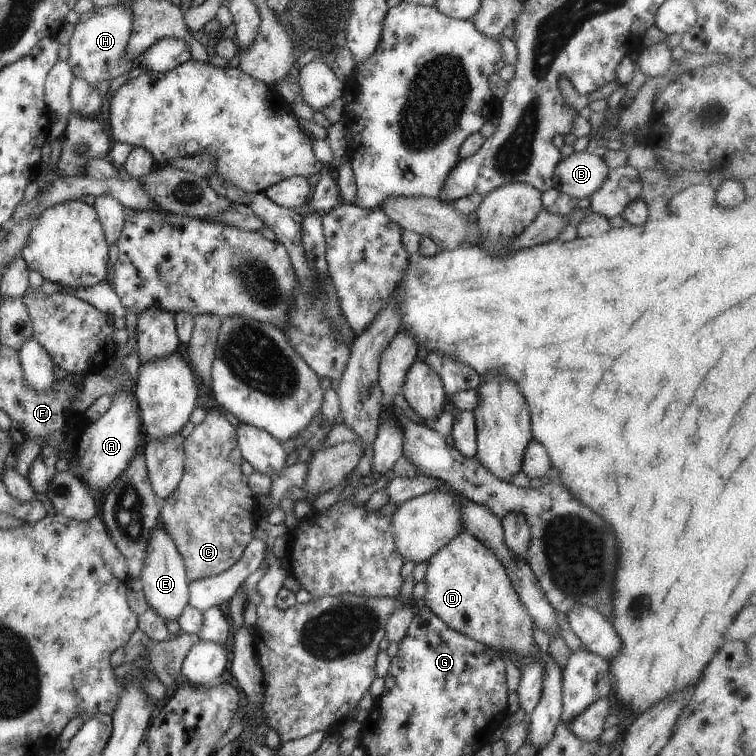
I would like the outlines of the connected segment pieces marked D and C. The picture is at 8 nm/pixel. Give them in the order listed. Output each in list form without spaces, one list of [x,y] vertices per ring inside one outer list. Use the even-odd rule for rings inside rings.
[[[462,530],[456,538],[440,548],[428,560],[428,568],[423,581],[426,583],[427,589],[424,595],[426,606],[445,622],[452,630],[461,632],[476,640],[482,642],[486,646],[492,646],[496,652],[506,651],[506,657],[515,662],[518,668],[534,662],[534,658],[540,648],[534,642],[534,622],[528,616],[526,606],[520,602],[520,598],[506,569],[498,558],[494,556],[494,552],[490,548],[486,548],[480,540],[466,530]]]
[[[207,412],[203,422],[197,424],[192,434],[184,439],[184,448],[184,476],[178,488],[161,503],[160,522],[172,536],[176,548],[184,558],[188,580],[194,581],[222,574],[237,564],[244,549],[255,537],[254,530],[260,517],[260,503],[248,486],[247,476],[240,467],[244,459],[238,446],[236,428],[220,412]]]

